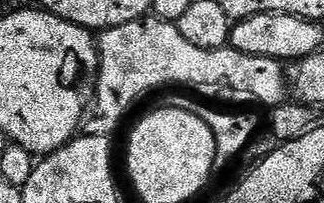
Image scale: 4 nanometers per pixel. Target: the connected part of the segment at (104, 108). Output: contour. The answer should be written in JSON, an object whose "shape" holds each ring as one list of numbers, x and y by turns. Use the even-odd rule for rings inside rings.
{"shape":[[144,16,138,22,102,31,97,45,99,76,95,80,93,109,85,118,85,130,89,134,114,135,131,105,162,86,188,86,203,97,200,99,215,104,236,102,234,105,239,108,250,107,251,98,266,108,281,106,289,98,284,63,265,56,245,56,245,52,230,48,197,48,181,36,176,23,162,22,154,16]]}

